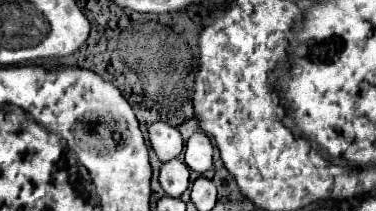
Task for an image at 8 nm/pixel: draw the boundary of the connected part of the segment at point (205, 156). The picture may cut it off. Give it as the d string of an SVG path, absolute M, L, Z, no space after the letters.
M195 132L185 144L185 162L191 170L203 174L213 166L213 144L205 132Z

